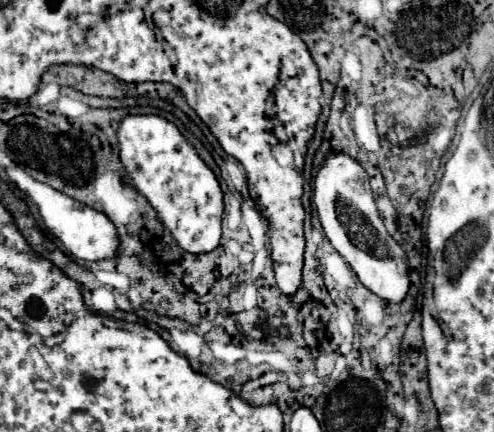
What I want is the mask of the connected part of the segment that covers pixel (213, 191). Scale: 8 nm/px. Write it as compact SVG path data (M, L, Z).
M127 116L119 126L119 148L121 162L127 170L127 184L135 186L135 190L151 202L151 206L159 212L163 226L173 234L177 244L181 244L181 248L191 254L215 250L221 238L223 192L213 170L197 156L193 146L177 130L177 126L159 116Z

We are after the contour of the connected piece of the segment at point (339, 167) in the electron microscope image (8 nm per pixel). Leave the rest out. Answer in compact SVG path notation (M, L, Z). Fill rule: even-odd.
M331 148L315 176L313 202L317 206L325 236L349 262L359 282L387 302L401 302L411 284L407 254L385 230L383 220L377 214L365 168L349 154Z

